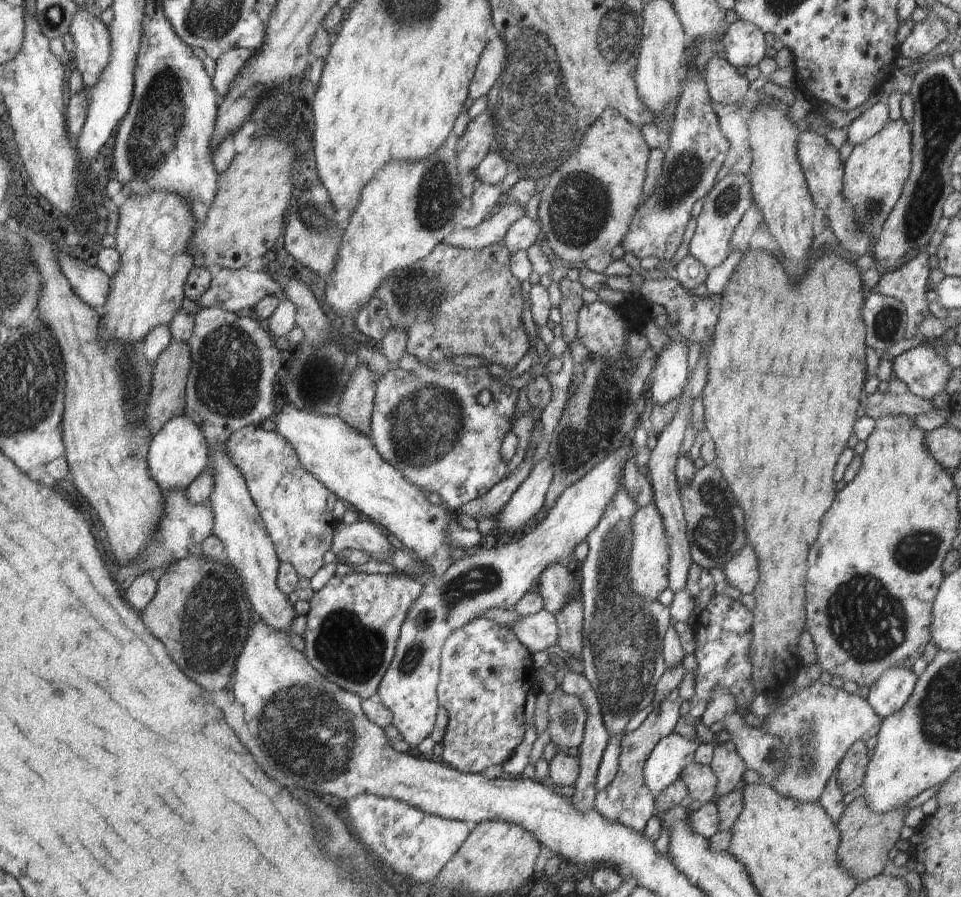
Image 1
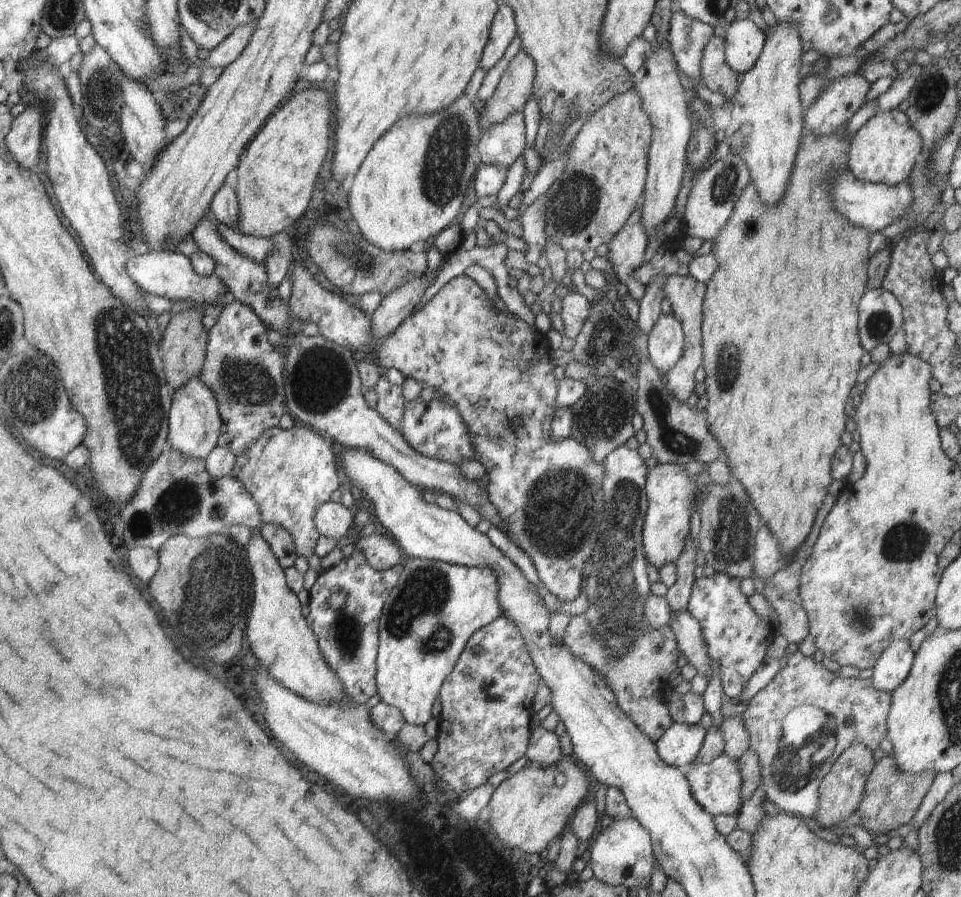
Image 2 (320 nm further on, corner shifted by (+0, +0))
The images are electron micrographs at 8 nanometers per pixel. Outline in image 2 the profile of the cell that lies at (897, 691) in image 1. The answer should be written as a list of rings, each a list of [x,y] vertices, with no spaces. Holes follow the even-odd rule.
[[[898,639],[890,643],[873,666],[873,687],[880,692],[890,693],[908,676],[913,665],[915,652],[909,641]]]

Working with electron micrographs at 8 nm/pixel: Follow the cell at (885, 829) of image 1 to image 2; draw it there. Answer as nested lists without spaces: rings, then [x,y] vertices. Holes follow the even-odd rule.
[[[886,754],[879,762],[875,762],[873,771],[865,782],[865,791],[862,793],[858,808],[861,818],[863,818],[863,827],[872,836],[875,836],[909,824],[928,789],[932,786],[936,775],[932,771],[918,774],[902,772],[897,768],[894,755]]]

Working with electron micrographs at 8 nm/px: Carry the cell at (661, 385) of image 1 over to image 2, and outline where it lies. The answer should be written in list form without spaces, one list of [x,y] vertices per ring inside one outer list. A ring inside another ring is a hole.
[[[673,313],[661,314],[647,334],[647,351],[660,375],[665,376],[678,362],[682,356],[684,341],[682,325]]]

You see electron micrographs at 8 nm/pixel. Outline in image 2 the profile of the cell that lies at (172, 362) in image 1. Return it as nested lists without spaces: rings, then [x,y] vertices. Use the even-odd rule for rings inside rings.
[[[184,309],[174,313],[162,333],[159,342],[164,376],[172,390],[185,385],[190,378],[198,377],[206,358],[206,345],[209,331],[203,325],[203,309]]]

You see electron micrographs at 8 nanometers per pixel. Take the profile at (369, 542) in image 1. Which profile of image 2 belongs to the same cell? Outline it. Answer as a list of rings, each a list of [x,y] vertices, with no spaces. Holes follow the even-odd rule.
[[[328,501],[317,508],[313,521],[320,535],[340,539],[353,525],[354,516],[342,503]]]

